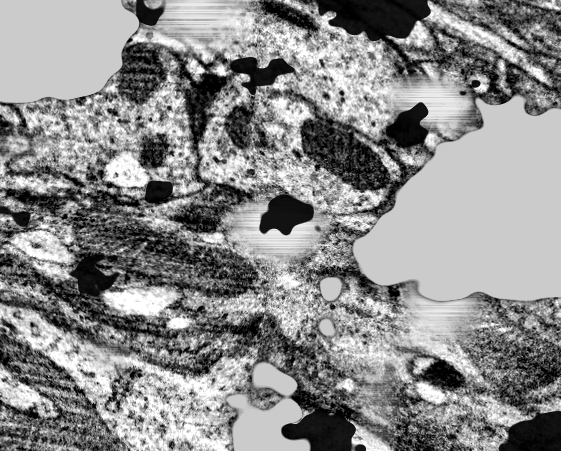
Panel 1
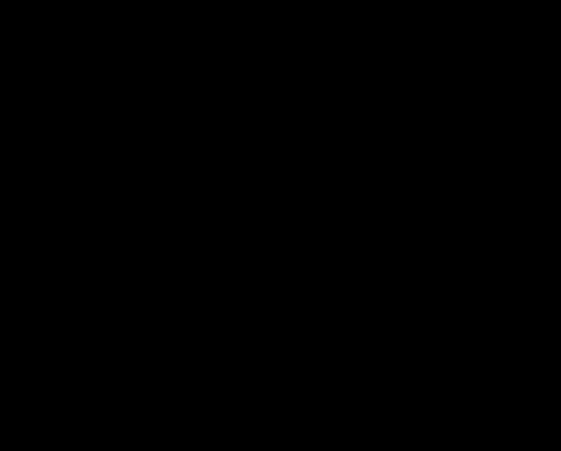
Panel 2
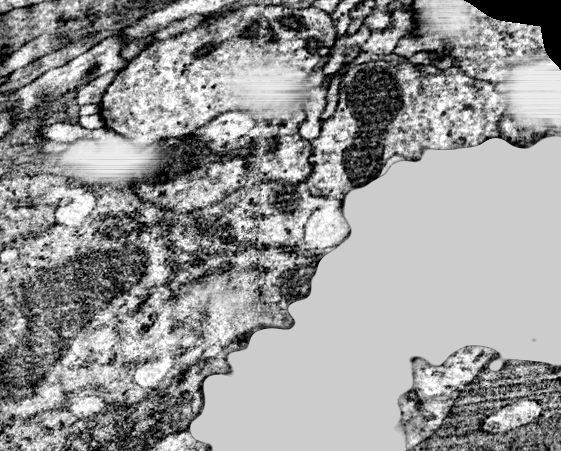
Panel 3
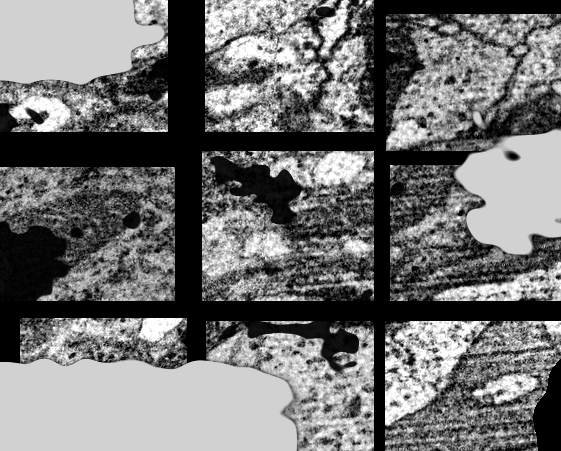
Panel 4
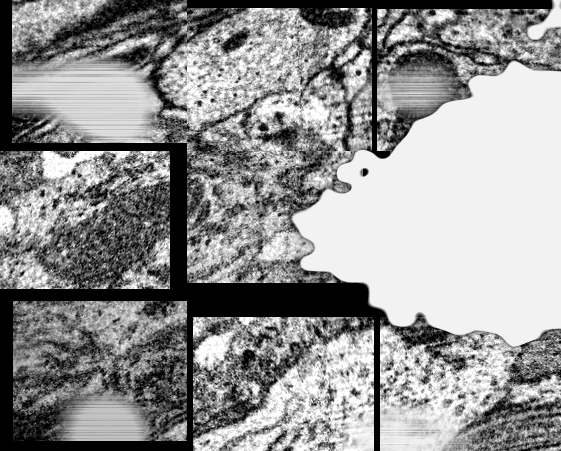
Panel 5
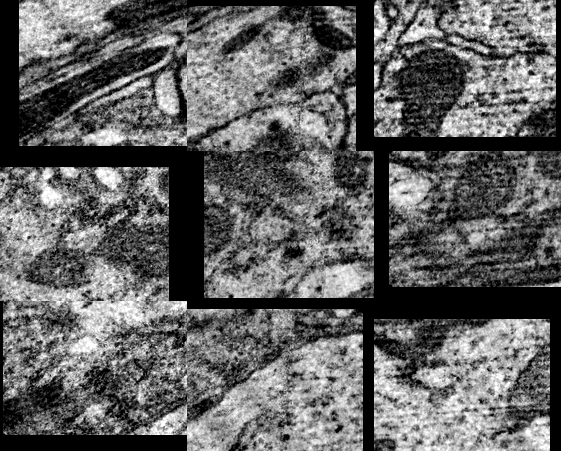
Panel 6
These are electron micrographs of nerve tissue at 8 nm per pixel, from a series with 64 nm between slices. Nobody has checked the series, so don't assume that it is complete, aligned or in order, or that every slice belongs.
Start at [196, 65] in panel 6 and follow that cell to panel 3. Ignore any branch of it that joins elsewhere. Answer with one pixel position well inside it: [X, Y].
[238, 62]

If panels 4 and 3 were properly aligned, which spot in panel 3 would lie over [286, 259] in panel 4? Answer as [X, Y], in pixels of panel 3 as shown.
[281, 316]

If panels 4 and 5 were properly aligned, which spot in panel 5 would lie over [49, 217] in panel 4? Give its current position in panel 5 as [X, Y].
[102, 231]

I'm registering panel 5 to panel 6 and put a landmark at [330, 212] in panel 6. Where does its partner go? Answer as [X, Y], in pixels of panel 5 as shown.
[298, 179]

